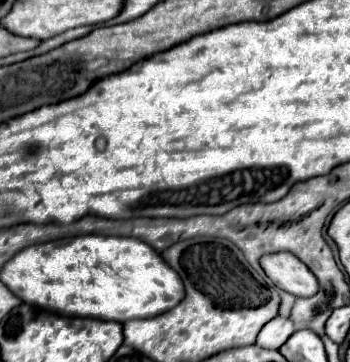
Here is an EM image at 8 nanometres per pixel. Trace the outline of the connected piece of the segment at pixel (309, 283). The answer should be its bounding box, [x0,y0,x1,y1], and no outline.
[259,252,319,298]

